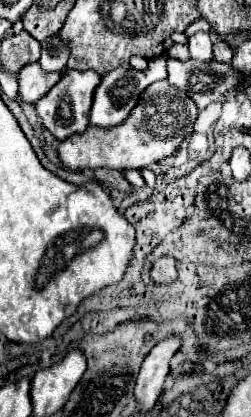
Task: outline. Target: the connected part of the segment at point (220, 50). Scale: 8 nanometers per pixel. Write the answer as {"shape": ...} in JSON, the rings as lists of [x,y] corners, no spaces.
{"shape":[[[224,40],[214,42],[214,58],[218,62],[230,62],[232,60],[232,48]]]}

